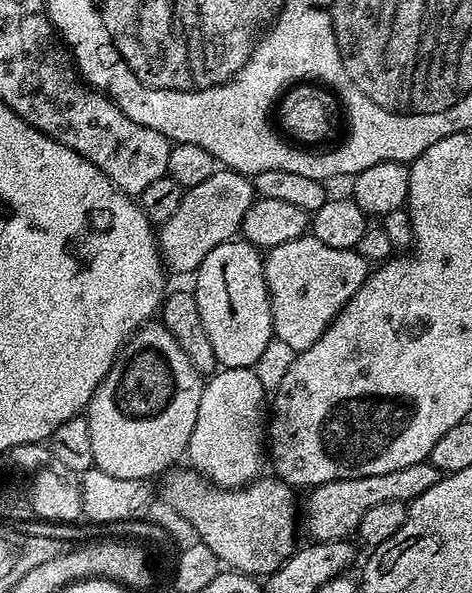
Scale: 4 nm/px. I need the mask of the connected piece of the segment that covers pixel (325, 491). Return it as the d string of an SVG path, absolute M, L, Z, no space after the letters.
M427 460L420 464L408 464L408 468L400 468L396 472L384 472L380 476L360 476L320 484L307 493L310 495L306 502L304 498L304 530L307 530L311 534L309 537L316 542L349 539L357 531L368 508L384 504L388 500L409 504L416 496L428 492L428 488L432 488L432 484L436 484L439 477L439 470Z

